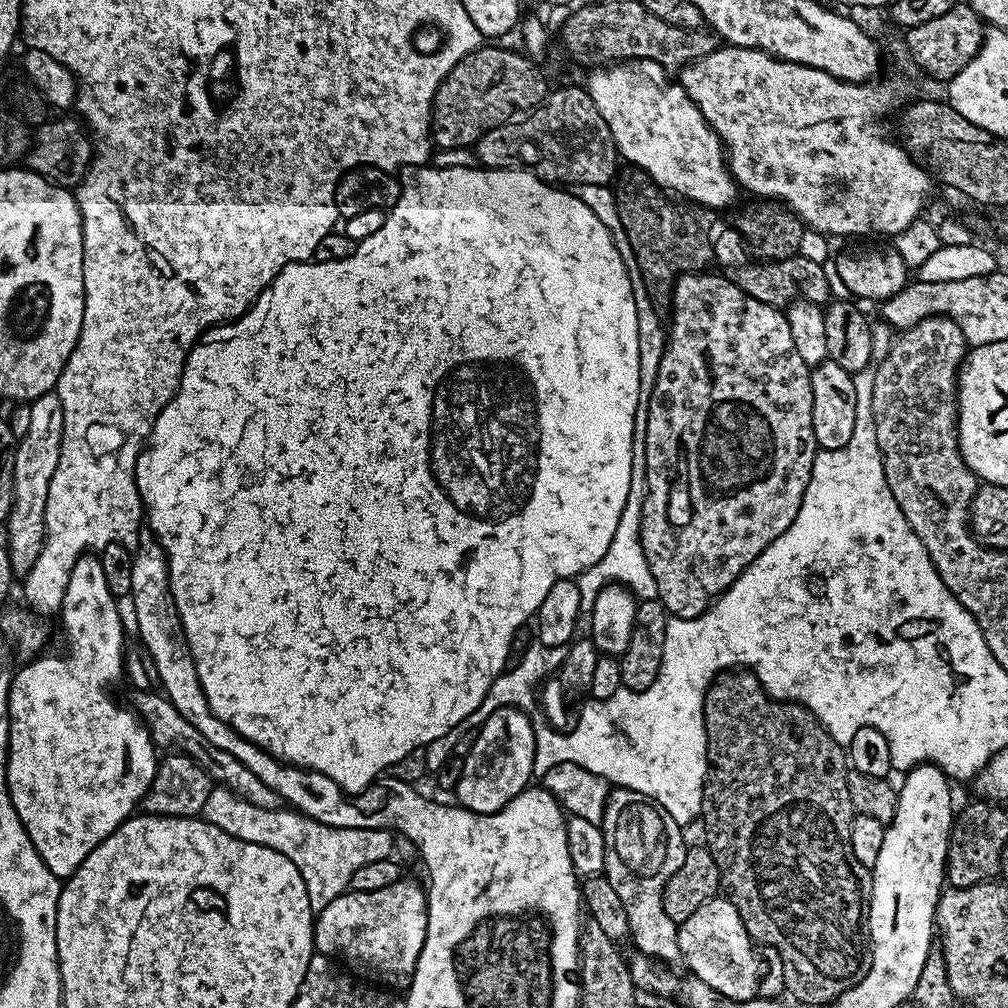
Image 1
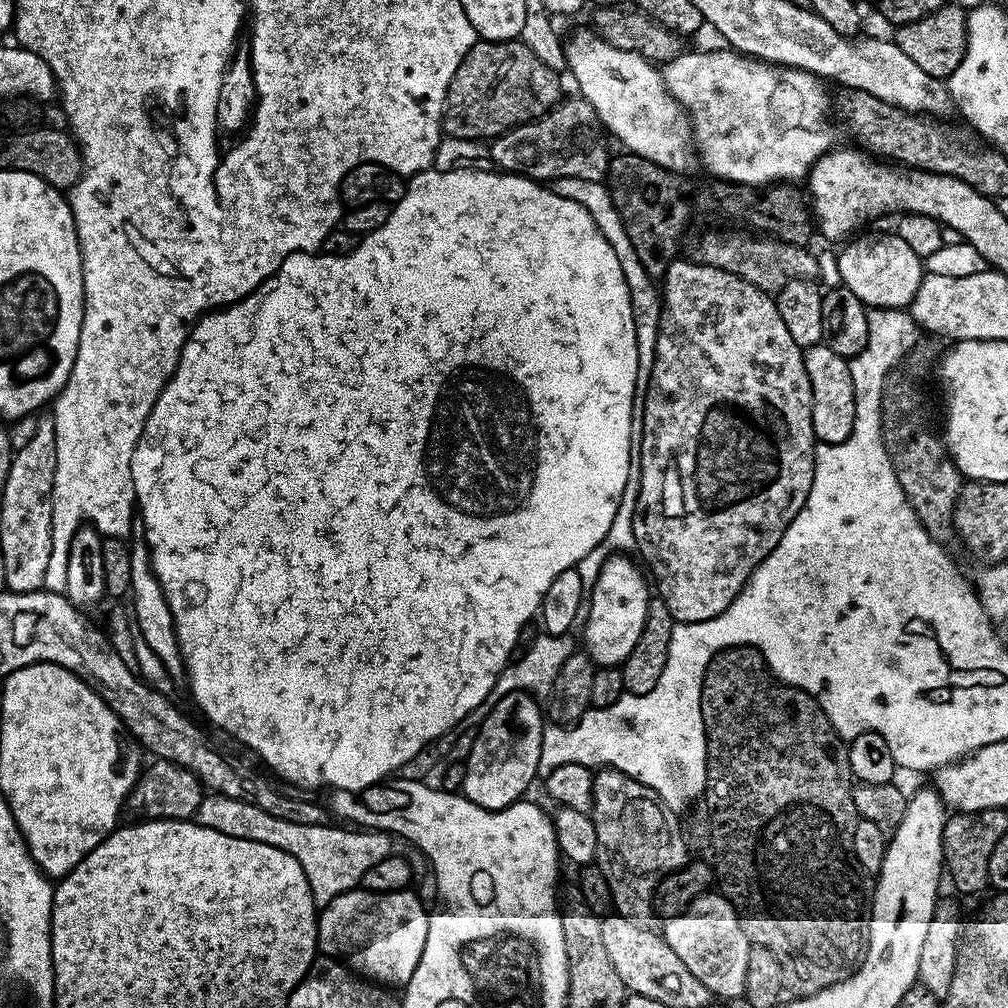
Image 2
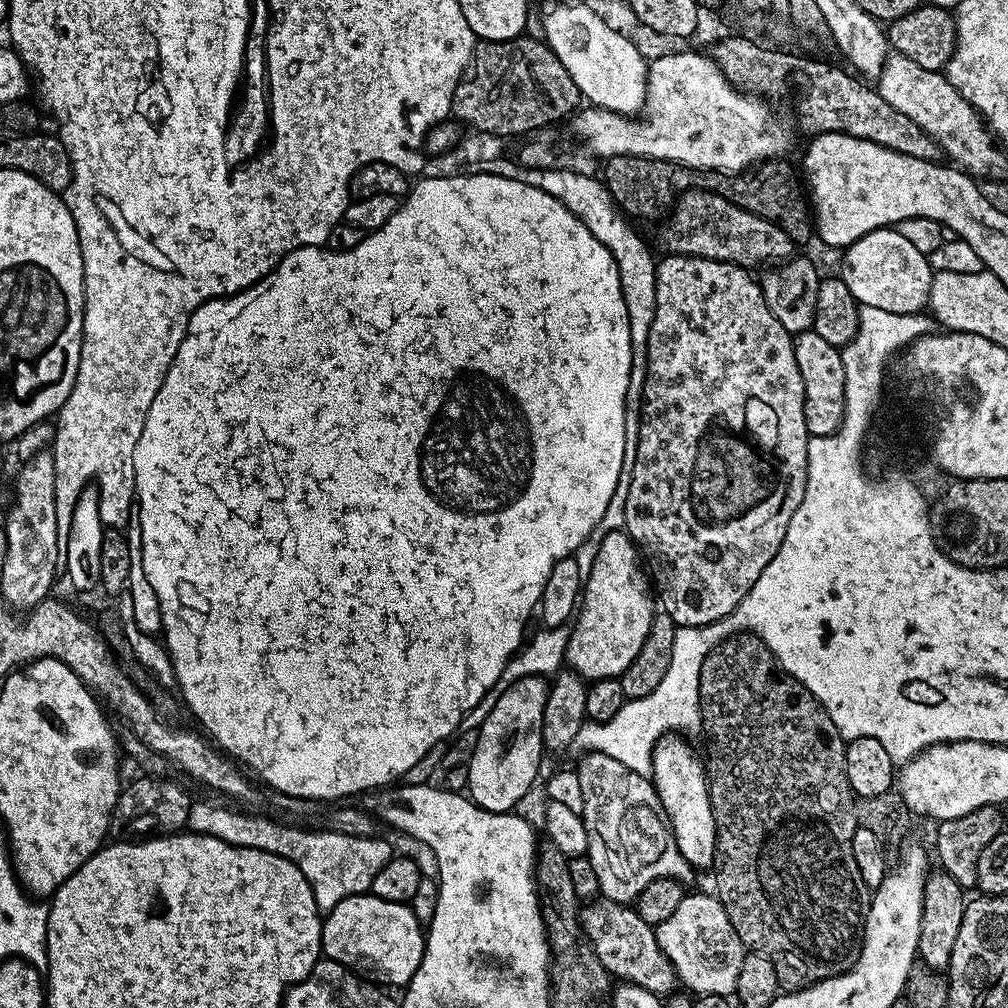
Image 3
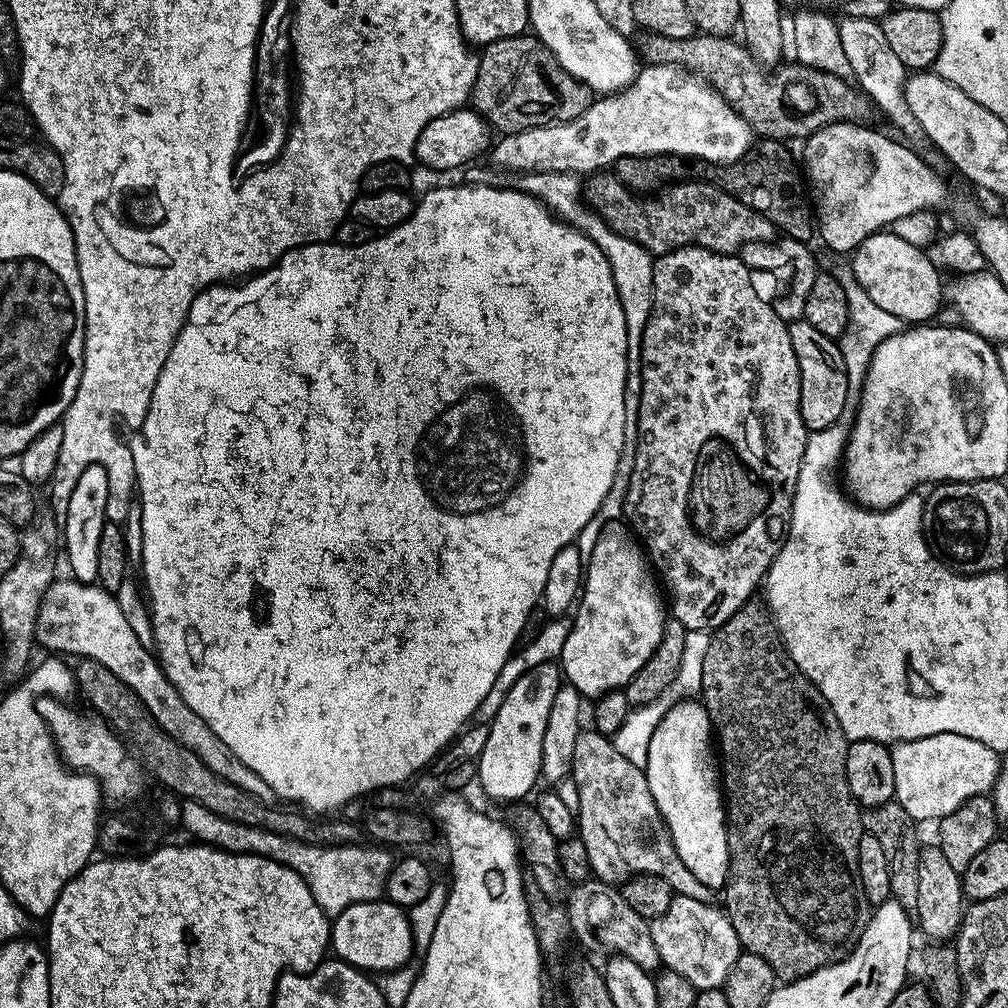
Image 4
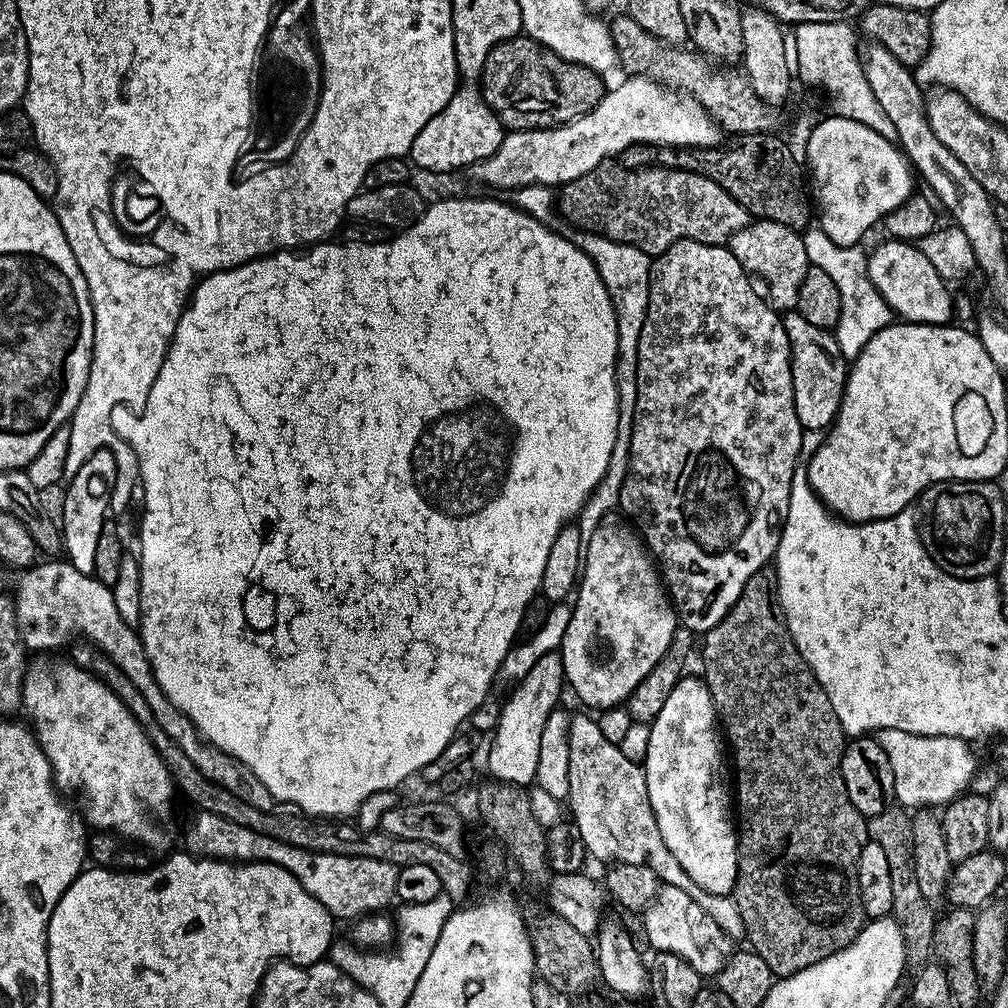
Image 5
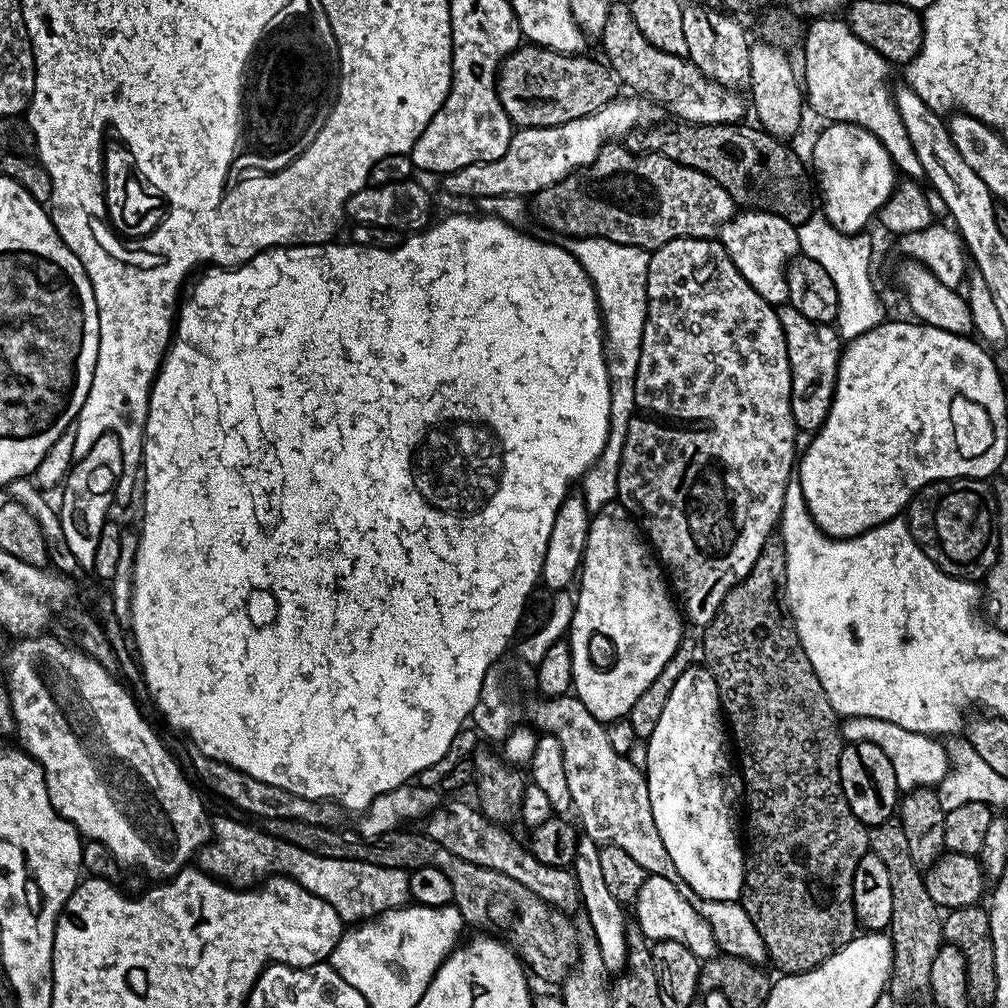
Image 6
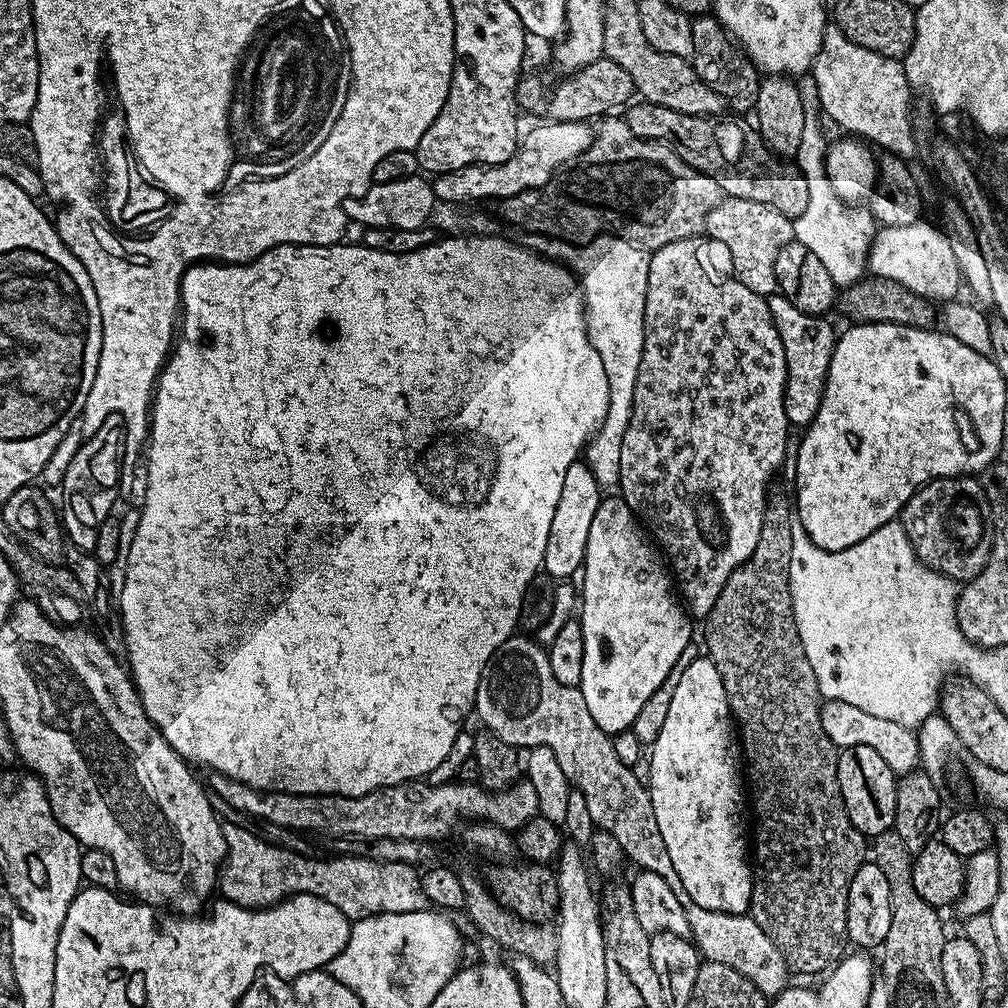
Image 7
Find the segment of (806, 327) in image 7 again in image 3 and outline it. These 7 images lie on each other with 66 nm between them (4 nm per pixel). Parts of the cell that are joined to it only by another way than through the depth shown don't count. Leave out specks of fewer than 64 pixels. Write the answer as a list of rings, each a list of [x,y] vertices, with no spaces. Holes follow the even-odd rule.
[[[811,330],[801,332],[794,340],[794,358],[802,374],[804,413],[809,437],[829,436],[840,428],[846,406],[846,373],[842,371],[840,349]]]

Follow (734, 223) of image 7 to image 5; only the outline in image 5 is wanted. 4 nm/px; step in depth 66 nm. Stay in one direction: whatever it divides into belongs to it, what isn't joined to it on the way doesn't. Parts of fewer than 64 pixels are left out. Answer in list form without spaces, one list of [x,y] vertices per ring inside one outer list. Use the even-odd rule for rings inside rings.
[[[756,218],[742,230],[738,230],[738,234],[731,236],[726,247],[732,251],[734,258],[738,258],[745,272],[753,277],[761,276],[768,283],[766,299],[777,312],[783,314],[795,309],[802,278],[806,278],[806,270],[810,266],[804,237],[797,229],[782,222]]]

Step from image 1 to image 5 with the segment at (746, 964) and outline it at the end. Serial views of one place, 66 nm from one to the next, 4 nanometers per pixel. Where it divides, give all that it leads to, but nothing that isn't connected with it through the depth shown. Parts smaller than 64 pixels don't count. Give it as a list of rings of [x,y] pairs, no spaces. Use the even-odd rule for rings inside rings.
[[[664,884],[660,893],[654,898],[654,902],[642,913],[644,920],[644,936],[653,944],[656,952],[669,952],[678,958],[682,958],[694,968],[702,978],[715,978],[715,976],[726,966],[728,957],[734,951],[733,941],[730,939],[725,925],[720,924],[696,901],[697,897],[686,890],[678,890],[678,886]]]

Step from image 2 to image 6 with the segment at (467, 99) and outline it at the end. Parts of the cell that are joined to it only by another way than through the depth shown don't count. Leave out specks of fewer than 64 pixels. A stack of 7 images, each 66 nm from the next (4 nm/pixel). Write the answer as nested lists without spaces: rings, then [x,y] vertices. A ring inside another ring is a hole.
[[[529,42],[515,48],[501,62],[498,73],[500,101],[517,129],[549,128],[574,122],[574,118],[586,118],[586,114],[594,114],[617,99],[616,84],[618,85],[617,77],[607,63],[600,61],[599,64],[598,61],[591,60],[588,54],[568,55]]]

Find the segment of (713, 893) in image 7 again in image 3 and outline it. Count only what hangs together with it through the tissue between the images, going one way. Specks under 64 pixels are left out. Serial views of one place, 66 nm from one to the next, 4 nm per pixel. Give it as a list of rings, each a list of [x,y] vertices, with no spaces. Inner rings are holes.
[[[669,734],[656,743],[652,750],[650,779],[666,810],[682,858],[686,858],[693,869],[711,869],[716,859],[716,823],[708,793],[706,764],[684,740],[687,739],[683,735]]]

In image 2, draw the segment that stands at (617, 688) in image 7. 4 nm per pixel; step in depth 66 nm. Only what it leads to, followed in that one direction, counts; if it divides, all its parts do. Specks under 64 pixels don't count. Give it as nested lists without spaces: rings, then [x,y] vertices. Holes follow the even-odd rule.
[[[624,554],[609,556],[601,572],[591,581],[592,597],[586,600],[588,617],[584,620],[582,648],[592,663],[602,668],[623,665],[624,659],[638,642],[638,634],[642,634],[642,622],[646,622],[650,593],[644,585],[645,573],[636,569],[635,559],[627,558]]]

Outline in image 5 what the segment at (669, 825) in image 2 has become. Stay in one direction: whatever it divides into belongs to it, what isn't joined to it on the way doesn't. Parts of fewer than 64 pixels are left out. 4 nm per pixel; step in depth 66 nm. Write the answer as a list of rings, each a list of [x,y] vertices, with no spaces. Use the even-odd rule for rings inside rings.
[[[573,715],[568,722],[568,733],[570,790],[566,806],[572,810],[571,823],[578,826],[589,857],[593,861],[609,859],[618,864],[648,864],[664,884],[699,893],[698,882],[678,866],[678,858],[674,858],[666,842],[662,842],[662,830],[658,830],[654,810],[648,801],[643,767],[626,755],[623,747],[608,741],[591,715]]]

